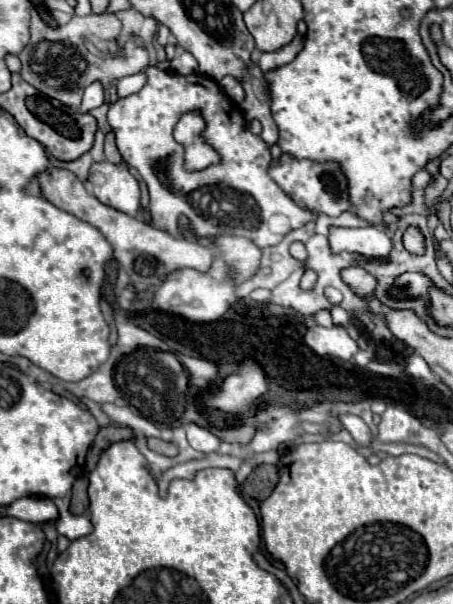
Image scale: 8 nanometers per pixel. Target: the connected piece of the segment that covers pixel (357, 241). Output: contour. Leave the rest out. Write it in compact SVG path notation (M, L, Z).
M330 228L330 248L334 254L356 252L366 258L382 260L390 254L392 242L384 228Z

